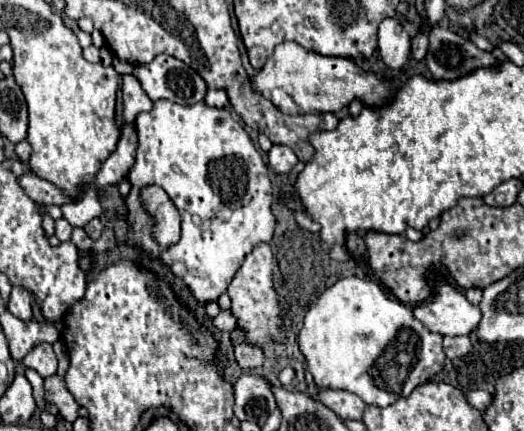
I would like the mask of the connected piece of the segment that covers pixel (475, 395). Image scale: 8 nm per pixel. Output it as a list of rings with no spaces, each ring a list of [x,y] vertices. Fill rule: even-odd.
[[[479,389],[479,391],[469,391],[469,393],[467,393],[467,401],[469,401],[475,409],[479,409],[479,411],[483,409],[483,411],[485,411],[485,409],[489,407],[489,403],[493,403],[493,395],[487,393],[487,391],[481,391],[481,389]]]

